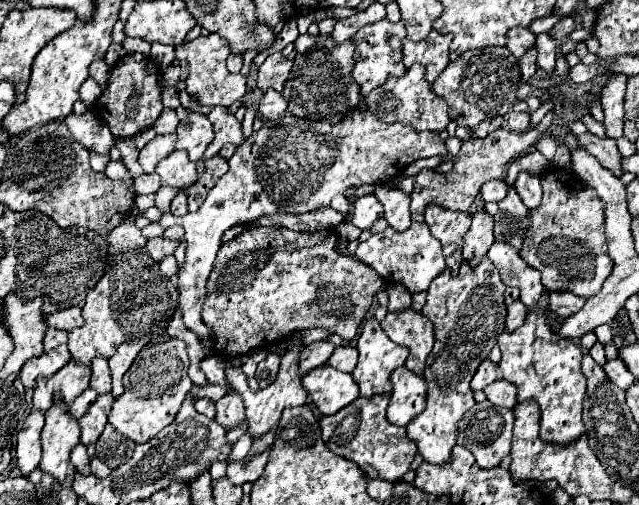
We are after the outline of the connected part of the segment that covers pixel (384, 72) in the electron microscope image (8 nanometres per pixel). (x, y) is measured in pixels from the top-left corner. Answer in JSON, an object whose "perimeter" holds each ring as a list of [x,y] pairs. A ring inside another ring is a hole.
{"perimeter":[[[382,19],[380,23],[372,23],[368,27],[362,27],[356,35],[354,35],[354,43],[356,43],[356,55],[354,55],[354,71],[352,77],[356,79],[356,83],[360,85],[360,93],[366,97],[372,89],[376,89],[378,85],[382,85],[386,81],[388,75],[396,75],[400,77],[402,71],[406,71],[404,63],[402,63],[402,39],[406,37],[406,27],[402,21],[398,23],[390,23],[388,19]]]}

